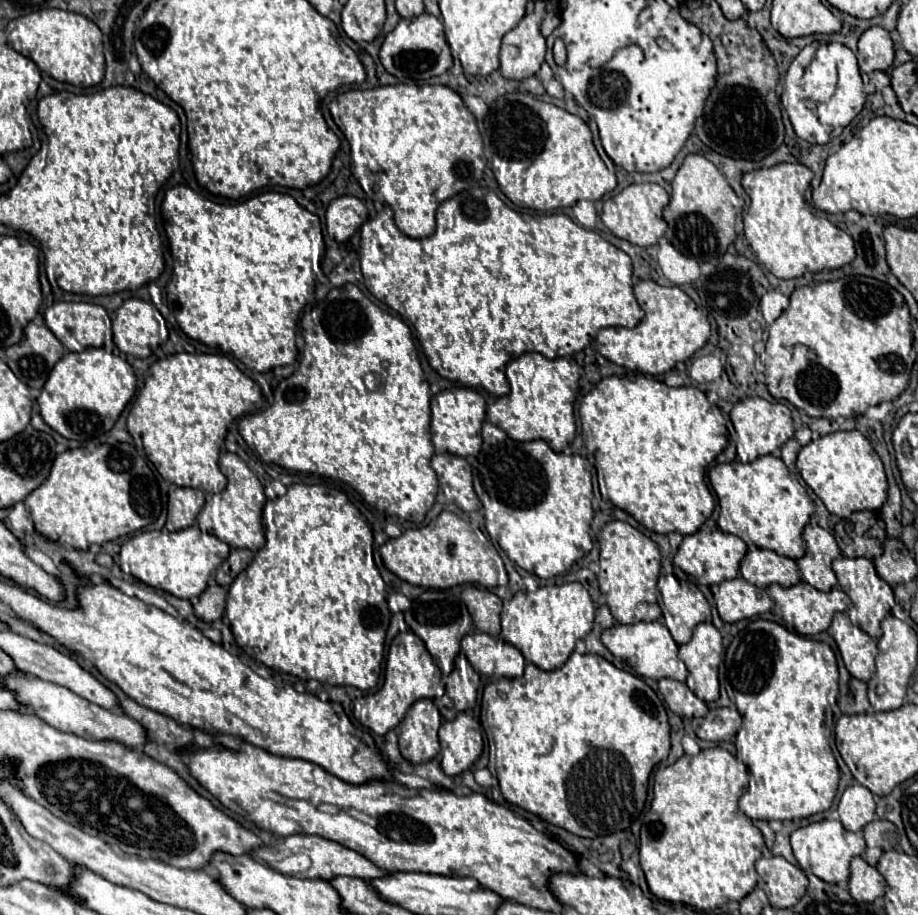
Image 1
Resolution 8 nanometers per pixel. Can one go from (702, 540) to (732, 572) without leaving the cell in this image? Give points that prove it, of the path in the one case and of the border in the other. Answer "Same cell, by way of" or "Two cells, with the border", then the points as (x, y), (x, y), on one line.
Same cell, by way of (704, 540), (726, 563)

